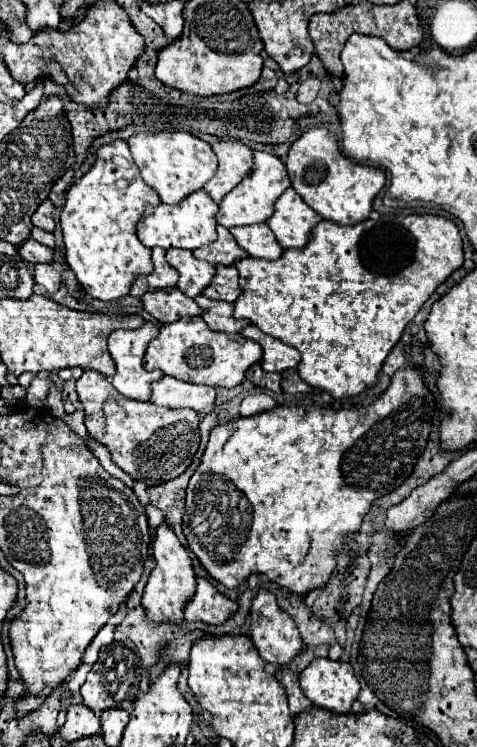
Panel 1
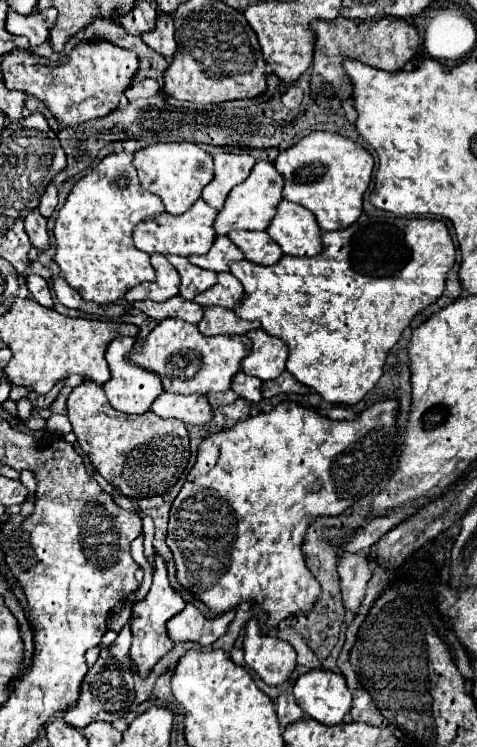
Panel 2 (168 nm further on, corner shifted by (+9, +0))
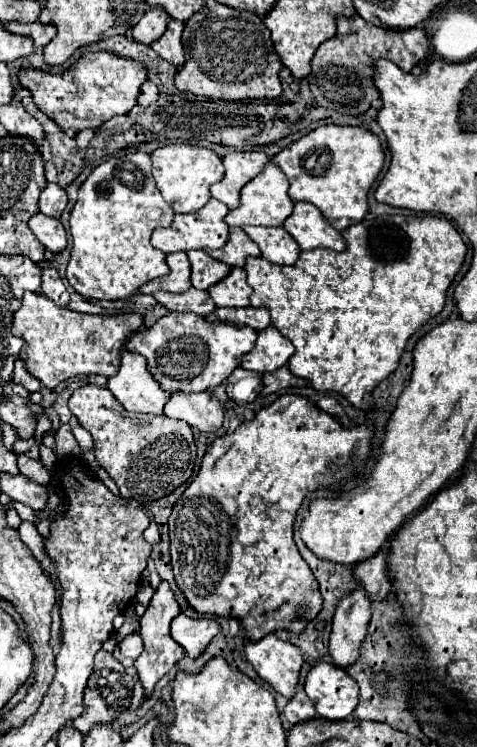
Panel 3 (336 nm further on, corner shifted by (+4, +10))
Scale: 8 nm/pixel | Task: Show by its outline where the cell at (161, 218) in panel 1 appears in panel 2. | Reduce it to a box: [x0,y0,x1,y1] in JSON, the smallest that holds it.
[134,199,216,257]

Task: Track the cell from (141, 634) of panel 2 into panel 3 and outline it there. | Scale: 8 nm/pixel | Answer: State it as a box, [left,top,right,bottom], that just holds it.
[135,581,185,699]

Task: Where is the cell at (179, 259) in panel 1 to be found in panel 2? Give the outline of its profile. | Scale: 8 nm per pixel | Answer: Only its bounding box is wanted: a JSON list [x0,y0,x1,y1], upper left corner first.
[166,255,216,301]

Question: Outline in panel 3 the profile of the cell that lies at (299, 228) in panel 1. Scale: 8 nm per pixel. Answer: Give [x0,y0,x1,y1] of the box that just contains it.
[283,203,345,251]

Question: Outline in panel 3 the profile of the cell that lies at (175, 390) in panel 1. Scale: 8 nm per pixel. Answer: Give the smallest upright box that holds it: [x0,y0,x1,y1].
[165,393,223,431]

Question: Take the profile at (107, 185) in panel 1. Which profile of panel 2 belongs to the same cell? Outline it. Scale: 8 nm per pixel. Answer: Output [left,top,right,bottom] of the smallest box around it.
[54,153,162,305]

